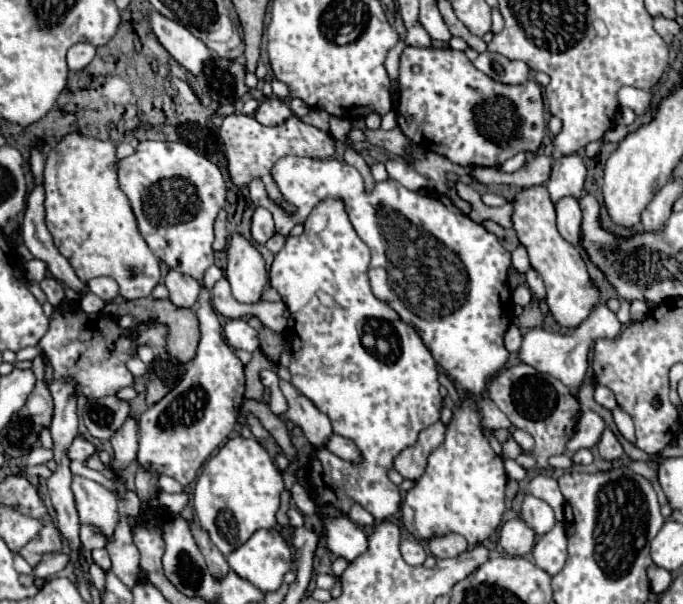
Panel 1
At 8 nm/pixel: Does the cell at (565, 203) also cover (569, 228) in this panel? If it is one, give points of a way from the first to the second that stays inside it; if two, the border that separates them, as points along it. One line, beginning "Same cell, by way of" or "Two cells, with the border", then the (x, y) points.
Same cell, by way of (569, 216)

